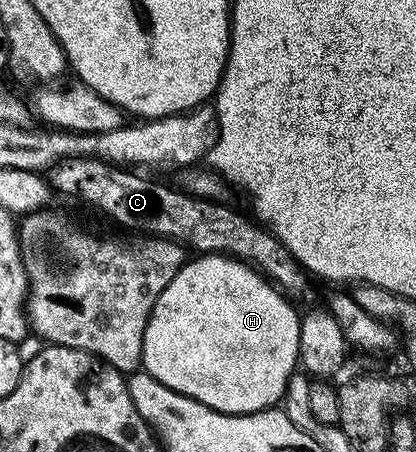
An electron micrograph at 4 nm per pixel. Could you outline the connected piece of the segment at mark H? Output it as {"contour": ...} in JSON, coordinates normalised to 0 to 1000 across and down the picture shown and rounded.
{"contour":[[[490,562],[462,571],[469,571],[462,580],[459,573],[442,577],[440,591],[416,611],[416,619],[406,619],[397,646],[387,646],[387,655],[377,655],[377,673],[368,673],[363,706],[349,726],[341,816],[370,832],[387,850],[425,865],[428,872],[454,876],[502,903],[529,907],[536,916],[606,916],[620,907],[659,900],[688,872],[690,843],[714,819],[721,688],[709,688],[700,679],[707,675],[695,666],[690,653],[635,615],[611,588],[579,580],[572,571],[548,571],[543,562]]]}

